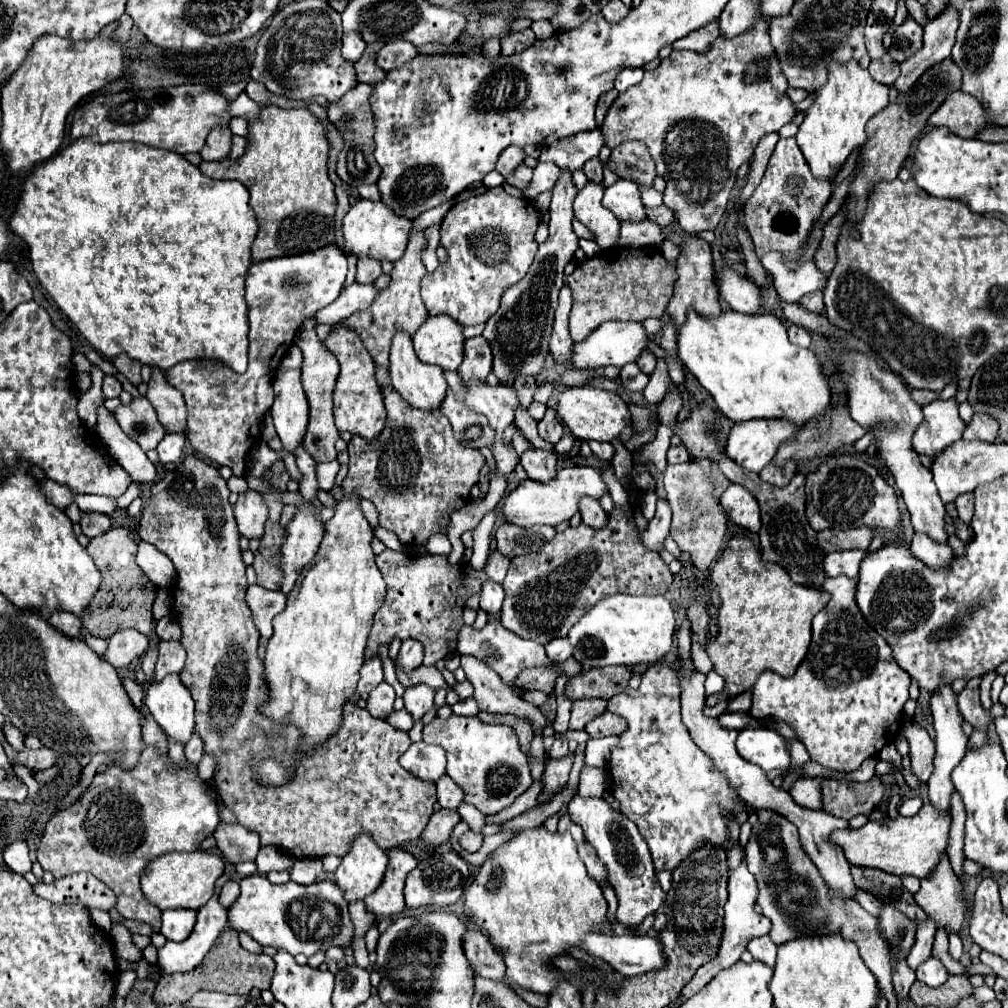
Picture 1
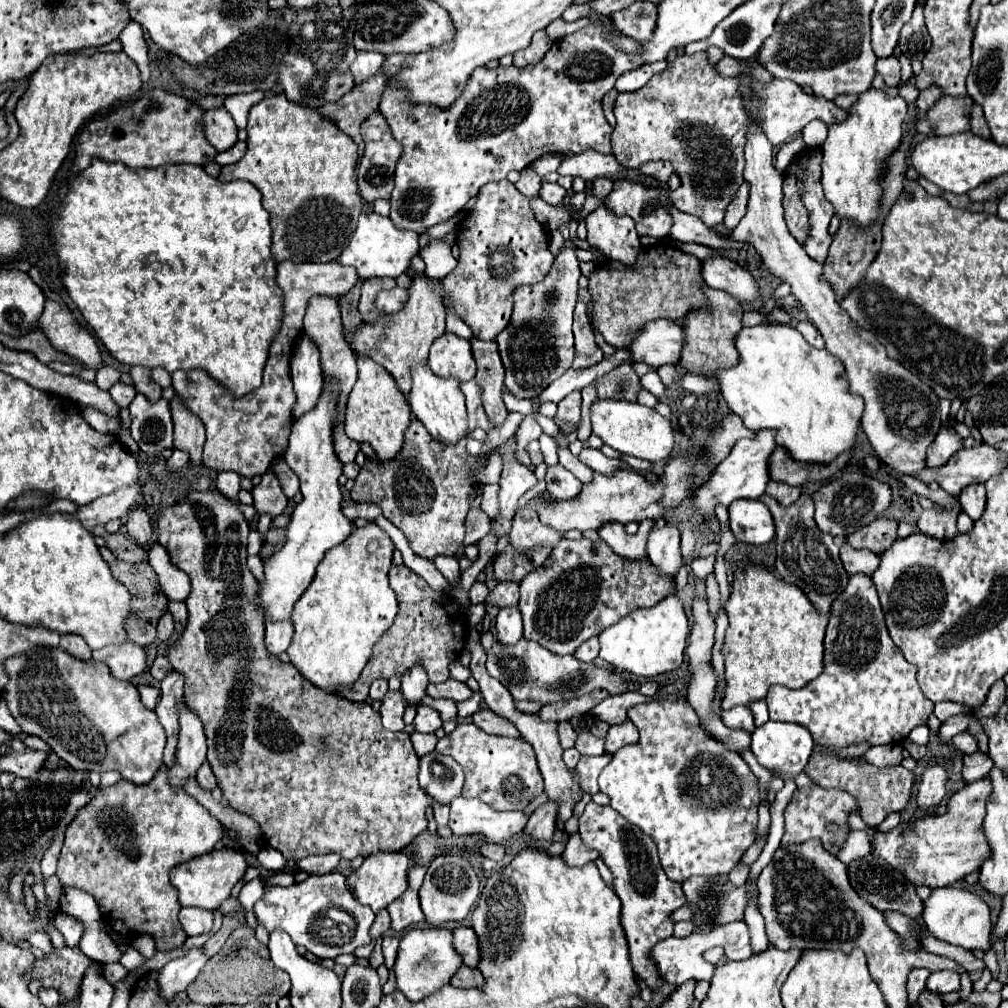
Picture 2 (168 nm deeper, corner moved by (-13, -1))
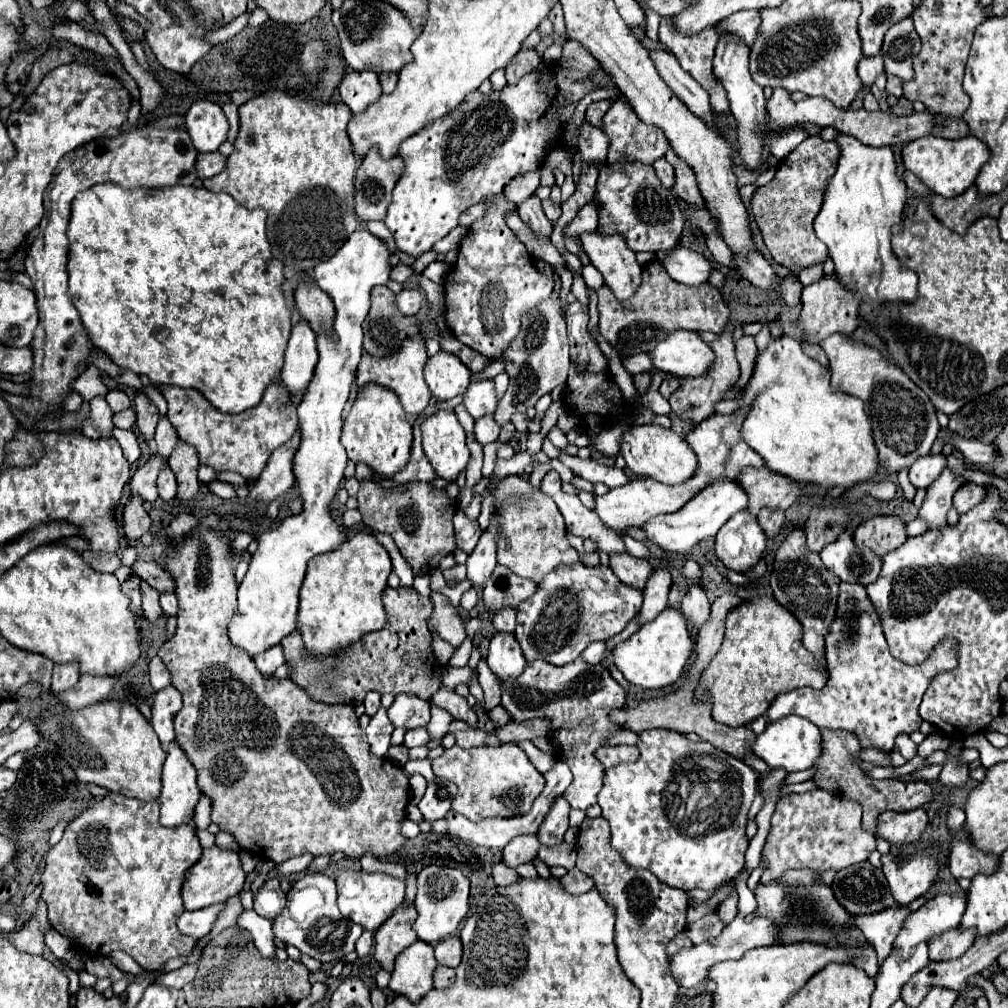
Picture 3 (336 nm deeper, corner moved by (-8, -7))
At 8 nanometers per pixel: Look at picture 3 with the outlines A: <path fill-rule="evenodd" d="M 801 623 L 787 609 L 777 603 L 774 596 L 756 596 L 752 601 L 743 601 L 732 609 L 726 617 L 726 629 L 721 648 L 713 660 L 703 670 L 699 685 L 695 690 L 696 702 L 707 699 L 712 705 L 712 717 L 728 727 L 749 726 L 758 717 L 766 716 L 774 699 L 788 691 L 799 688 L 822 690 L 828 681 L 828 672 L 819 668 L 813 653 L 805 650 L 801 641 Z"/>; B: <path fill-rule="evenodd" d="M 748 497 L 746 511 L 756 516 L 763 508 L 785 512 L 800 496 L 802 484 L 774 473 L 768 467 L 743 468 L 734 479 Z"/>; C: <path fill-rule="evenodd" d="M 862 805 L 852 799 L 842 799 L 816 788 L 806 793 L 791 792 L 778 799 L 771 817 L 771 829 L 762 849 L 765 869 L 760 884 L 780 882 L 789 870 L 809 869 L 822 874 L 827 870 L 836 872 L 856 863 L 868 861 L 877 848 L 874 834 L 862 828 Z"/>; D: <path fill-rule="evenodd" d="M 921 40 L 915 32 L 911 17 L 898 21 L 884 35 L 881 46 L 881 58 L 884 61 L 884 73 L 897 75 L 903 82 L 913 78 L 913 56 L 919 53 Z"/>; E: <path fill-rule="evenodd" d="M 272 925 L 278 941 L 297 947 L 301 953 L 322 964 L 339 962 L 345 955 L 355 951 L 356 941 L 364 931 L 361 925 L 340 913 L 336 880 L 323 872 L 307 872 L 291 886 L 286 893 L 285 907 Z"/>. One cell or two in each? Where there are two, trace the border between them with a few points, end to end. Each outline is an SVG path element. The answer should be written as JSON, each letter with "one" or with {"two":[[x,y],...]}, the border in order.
{"A":"one","B":"one","C":"one","D":"one","E":"one"}

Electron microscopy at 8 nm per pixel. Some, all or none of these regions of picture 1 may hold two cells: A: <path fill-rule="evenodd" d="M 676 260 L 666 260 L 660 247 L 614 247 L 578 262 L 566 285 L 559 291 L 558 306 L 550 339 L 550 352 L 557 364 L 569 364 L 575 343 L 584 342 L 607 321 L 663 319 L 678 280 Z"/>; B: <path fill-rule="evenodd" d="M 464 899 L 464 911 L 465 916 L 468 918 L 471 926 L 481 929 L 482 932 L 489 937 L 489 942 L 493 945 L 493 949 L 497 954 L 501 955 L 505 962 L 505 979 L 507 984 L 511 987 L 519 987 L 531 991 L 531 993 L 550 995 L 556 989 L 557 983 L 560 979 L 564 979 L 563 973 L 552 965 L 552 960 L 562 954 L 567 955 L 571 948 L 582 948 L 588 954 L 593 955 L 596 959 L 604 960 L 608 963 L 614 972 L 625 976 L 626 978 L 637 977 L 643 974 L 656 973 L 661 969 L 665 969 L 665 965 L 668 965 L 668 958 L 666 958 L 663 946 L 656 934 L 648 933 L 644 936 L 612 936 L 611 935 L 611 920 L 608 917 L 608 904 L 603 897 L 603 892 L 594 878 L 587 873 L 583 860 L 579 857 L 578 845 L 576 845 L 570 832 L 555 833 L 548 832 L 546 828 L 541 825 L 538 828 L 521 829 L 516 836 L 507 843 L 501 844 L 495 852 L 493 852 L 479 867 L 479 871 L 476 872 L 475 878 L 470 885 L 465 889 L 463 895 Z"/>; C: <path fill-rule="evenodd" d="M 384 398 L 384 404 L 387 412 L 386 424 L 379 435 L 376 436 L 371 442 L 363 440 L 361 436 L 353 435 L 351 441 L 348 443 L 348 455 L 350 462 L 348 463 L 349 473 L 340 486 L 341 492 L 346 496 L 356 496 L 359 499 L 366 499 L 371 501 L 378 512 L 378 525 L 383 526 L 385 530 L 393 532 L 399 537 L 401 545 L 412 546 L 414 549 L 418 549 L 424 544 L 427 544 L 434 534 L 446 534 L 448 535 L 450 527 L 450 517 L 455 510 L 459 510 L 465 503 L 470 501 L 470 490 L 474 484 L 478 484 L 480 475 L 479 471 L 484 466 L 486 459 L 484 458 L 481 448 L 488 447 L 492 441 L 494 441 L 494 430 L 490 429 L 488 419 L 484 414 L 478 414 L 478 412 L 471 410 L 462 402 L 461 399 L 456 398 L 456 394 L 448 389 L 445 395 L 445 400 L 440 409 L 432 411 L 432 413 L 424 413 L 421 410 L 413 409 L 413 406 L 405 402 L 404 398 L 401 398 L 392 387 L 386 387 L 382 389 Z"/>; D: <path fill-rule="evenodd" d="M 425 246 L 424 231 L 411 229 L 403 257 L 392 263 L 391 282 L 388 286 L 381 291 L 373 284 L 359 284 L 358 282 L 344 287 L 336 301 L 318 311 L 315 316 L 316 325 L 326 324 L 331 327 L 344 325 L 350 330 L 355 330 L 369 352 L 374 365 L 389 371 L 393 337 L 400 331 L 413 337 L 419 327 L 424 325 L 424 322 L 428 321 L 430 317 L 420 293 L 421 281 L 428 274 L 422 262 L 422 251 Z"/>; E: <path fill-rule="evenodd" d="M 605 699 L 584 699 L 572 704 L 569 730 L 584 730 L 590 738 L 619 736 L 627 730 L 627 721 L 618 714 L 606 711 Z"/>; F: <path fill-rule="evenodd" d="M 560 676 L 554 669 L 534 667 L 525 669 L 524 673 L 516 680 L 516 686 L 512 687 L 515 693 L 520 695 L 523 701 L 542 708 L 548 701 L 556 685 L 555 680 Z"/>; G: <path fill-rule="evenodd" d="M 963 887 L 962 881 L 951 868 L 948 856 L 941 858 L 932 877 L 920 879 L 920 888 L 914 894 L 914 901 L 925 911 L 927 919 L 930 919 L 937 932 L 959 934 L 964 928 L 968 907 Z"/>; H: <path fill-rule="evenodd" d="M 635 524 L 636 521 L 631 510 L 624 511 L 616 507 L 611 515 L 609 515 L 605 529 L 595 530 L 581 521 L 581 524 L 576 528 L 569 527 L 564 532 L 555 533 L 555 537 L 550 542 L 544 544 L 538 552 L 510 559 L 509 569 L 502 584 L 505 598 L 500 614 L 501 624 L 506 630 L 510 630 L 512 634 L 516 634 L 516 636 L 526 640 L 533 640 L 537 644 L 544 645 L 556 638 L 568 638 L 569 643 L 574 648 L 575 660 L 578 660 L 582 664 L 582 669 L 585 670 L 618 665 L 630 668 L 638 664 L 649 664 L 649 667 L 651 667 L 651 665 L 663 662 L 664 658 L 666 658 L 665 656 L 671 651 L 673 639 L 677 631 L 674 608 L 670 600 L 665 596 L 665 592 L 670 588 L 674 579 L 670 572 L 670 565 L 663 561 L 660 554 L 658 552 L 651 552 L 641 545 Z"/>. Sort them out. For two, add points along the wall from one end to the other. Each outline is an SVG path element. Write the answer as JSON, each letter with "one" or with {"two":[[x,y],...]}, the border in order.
{"A":{"two":[[566,284],[571,291],[572,297],[568,329],[570,337],[576,342]]},"B":{"two":[[610,935],[595,932],[588,933],[581,940],[582,947]]},"C":{"two":[[440,409],[448,419],[452,434],[464,445],[479,449]]},"D":{"two":[[379,290],[369,307],[351,313],[338,324]]},"E":{"two":[[605,711],[592,719],[583,728]]},"F":{"two":[[519,694],[526,690],[536,689],[545,691],[549,695]]},"G":"one","H":{"two":[[664,595],[612,593],[600,599],[590,608],[568,631],[566,637]]}}

